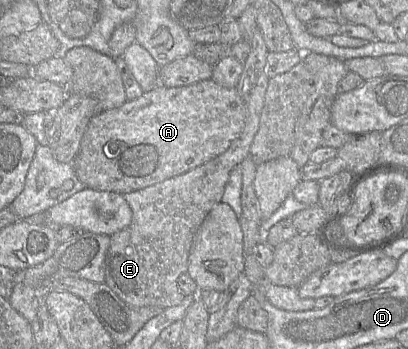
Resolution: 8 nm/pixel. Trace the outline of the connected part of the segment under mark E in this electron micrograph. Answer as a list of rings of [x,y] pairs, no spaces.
[[[258,28],[250,45],[250,53],[236,85],[236,91],[247,109],[240,135],[223,153],[208,162],[160,183],[123,194],[132,210],[132,221],[123,230],[110,235],[104,283],[130,306],[168,308],[185,299],[178,289],[177,279],[187,272],[194,236],[211,208],[221,202],[232,169],[250,155],[250,147],[259,128],[270,79],[265,72],[269,51]]]

